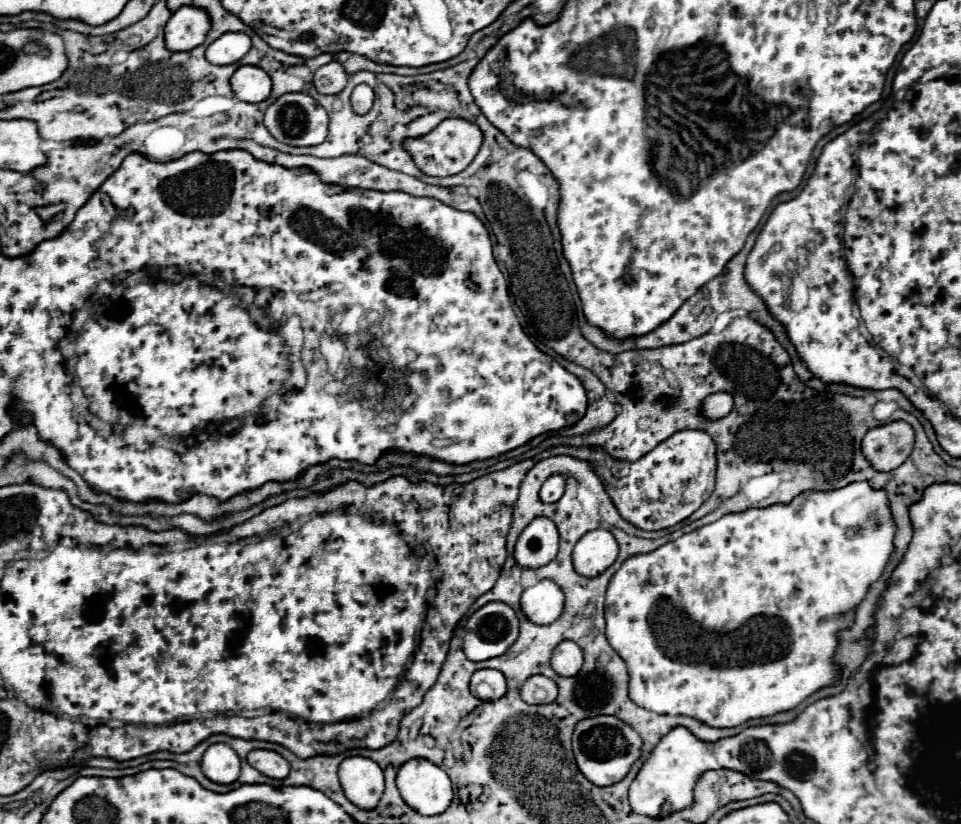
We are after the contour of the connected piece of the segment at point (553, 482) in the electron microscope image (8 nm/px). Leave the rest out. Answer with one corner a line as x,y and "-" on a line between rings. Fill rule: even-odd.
552,475
544,481
544,485
540,489
540,499
544,503
556,503
564,495
564,487
566,487
566,477
564,475

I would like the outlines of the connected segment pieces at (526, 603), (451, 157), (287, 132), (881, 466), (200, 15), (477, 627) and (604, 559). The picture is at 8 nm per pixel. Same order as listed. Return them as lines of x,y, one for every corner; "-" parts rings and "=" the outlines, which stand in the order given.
542,579
536,585
524,589
520,605
532,623
548,625
560,617
564,607
564,593
554,581
=
446,119
436,129
432,129
422,137
406,137
404,149
410,153
410,157
424,175
448,177
460,173
472,163
472,159
480,149
480,143
482,143
482,131
474,123
466,119
=
284,93
264,113
264,125
274,139
286,145
320,145
328,133
328,115
324,107
306,93
=
894,421
870,429
862,439
862,453
872,469
892,471
900,467
914,445
914,431
904,421
=
180,7
164,27
166,49
190,51
204,43
210,29
208,15
198,7
=
486,603
470,615
464,635
464,655
484,661
502,655
518,637
518,617
506,603
=
606,529
588,531
574,547
572,561
576,573
584,577
598,577
618,557
618,543

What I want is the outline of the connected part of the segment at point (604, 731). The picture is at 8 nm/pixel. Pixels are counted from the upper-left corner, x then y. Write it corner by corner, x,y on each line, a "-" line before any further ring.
612,715
582,719
574,727
574,735
572,735
572,749
578,769
590,783
600,787
614,785
624,779
630,765
640,757
640,745
642,745
640,735
630,725
626,725
624,721

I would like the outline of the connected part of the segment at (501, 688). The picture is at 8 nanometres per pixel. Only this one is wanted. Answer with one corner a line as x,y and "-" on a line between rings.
480,669
472,675
470,691
482,701
496,701
506,693
506,679
496,669

